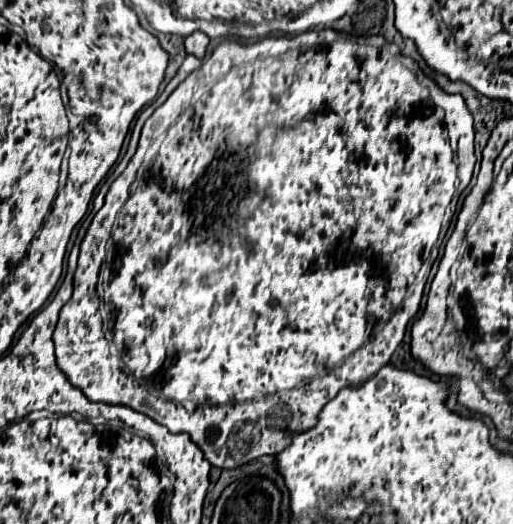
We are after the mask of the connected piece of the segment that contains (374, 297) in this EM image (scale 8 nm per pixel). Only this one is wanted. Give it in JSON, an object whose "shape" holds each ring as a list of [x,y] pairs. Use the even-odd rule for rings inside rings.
{"shape":[[[304,29],[296,37],[286,35],[268,37],[260,43],[238,43],[238,41],[220,43],[212,51],[208,61],[200,69],[192,71],[174,89],[174,93],[166,99],[166,103],[158,107],[148,118],[142,127],[136,153],[128,163],[126,171],[110,185],[104,207],[94,215],[88,233],[80,245],[78,267],[74,273],[73,294],[70,301],[62,307],[52,335],[56,347],[56,365],[68,377],[68,381],[74,387],[78,387],[90,401],[108,405],[126,405],[138,413],[148,415],[156,423],[168,427],[168,431],[172,433],[188,433],[192,443],[196,443],[202,449],[204,459],[208,459],[212,467],[220,469],[234,469],[264,455],[278,455],[286,447],[286,443],[290,443],[292,433],[296,431],[302,433],[318,421],[318,413],[322,411],[322,407],[328,401],[332,401],[342,387],[364,383],[368,377],[378,373],[378,369],[390,361],[392,353],[396,351],[406,333],[408,321],[418,313],[424,294],[424,285],[421,284],[408,297],[408,287],[414,283],[416,273],[420,271],[424,251],[440,246],[460,197],[454,193],[462,193],[466,189],[466,185],[472,179],[472,169],[477,160],[474,152],[475,131],[472,115],[464,99],[460,99],[460,95],[448,95],[440,91],[435,81],[422,73],[418,63],[402,55],[394,43],[386,41],[384,37],[370,37],[364,39],[364,43],[356,43],[354,37],[336,39],[336,33],[332,29],[307,30],[309,29]],[[214,201],[216,205],[232,203],[232,223],[216,223],[216,235],[202,229],[202,219],[206,215],[204,211],[210,211],[206,207],[210,207]],[[110,242],[116,247],[114,261],[110,267],[116,267],[118,273],[110,273],[110,279],[104,279],[102,287],[104,287],[104,301],[108,303],[110,313],[114,317],[112,341],[118,349],[118,355],[123,355],[122,359],[126,361],[128,369],[120,369],[120,359],[110,355],[108,341],[102,331],[102,315],[98,309],[98,293],[96,293],[98,273],[104,261],[104,245],[107,247]]]}

